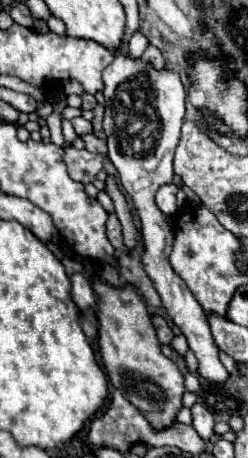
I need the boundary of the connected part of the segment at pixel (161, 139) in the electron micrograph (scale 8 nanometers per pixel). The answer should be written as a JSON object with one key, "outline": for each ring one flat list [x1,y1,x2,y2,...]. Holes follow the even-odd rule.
{"outline":[[116,55,116,59,104,69,104,133,106,133,106,143,108,143,108,157,118,169,120,183,124,191,132,197,134,201,134,211,140,217,142,223,142,239,144,239,144,265,146,273,154,281,156,291,162,297,162,303,172,317,174,325,186,335,190,349,194,351,200,367,198,373,200,377,212,381,212,383,224,383,228,381,230,373,224,369,220,361,220,349,212,337,210,325,208,325,208,315,202,309,202,305,194,299,190,289,186,289,186,283,174,273,170,267,168,255,174,243,174,223,168,215,164,215,156,203,154,195,160,185,172,183,172,157,174,149,180,141,180,127,184,123,184,113,186,113,186,89,180,81,180,75,172,69,154,69,152,63,146,63,142,59,132,59,130,55],[132,115,146,115,148,121,158,121,160,123,160,133,152,137,154,143,146,145,144,137,136,137,128,133,128,125]]}

